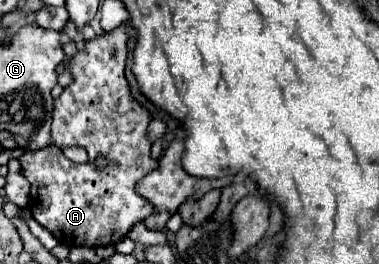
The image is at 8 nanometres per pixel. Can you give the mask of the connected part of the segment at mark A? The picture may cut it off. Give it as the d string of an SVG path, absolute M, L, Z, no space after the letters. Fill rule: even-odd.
M129 22L117 26L111 32L105 32L101 36L95 36L93 40L87 40L83 46L79 46L77 54L69 60L69 72L73 76L73 82L63 90L63 94L55 100L53 108L53 126L51 126L51 138L53 144L39 148L35 152L25 152L21 162L21 174L29 180L31 192L29 192L29 210L33 218L47 228L61 244L65 246L87 246L87 248L99 248L99 246L115 246L121 242L127 232L147 220L155 214L155 206L137 194L135 184L139 178L147 176L155 168L159 168L159 160L151 158L151 140L147 136L147 128L151 122L151 114L147 108L143 108L129 90L129 82L125 78L125 60L127 60L127 40L129 40ZM65 146L81 146L87 150L89 160L85 164L75 164L69 158L65 158L63 148ZM103 154L107 158L107 168L103 172L95 170L95 156Z

